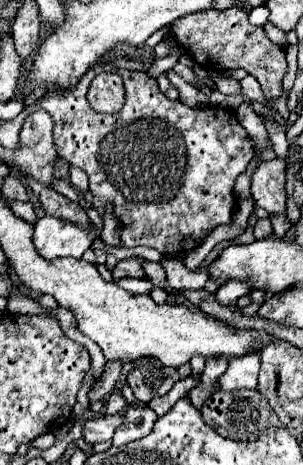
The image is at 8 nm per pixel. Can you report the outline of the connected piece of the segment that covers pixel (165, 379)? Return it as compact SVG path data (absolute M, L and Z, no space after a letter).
M135 360L133 370L127 374L127 384L131 386L135 398L147 404L157 396L165 396L175 382L187 378L189 374L189 364L183 364L183 368L163 368L159 360Z

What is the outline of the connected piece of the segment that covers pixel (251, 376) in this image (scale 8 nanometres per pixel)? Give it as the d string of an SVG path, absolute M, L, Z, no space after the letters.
M259 354L251 356L239 356L229 362L229 368L225 374L219 376L217 388L223 392L233 392L241 388L257 388L257 374L259 374L261 359Z

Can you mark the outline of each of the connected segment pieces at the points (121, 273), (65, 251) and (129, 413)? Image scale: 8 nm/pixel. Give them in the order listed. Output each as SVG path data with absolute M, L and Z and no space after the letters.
M127 258L127 260L121 260L115 266L115 270L113 270L113 278L145 278L143 260L145 258Z
M45 214L35 224L33 242L43 258L53 260L59 256L81 258L95 238L99 238L99 230L95 226L85 230L83 226L69 220Z
M129 406L123 412L123 424L115 430L113 444L123 446L127 442L139 440L147 436L153 430L153 424L157 420L157 414L151 408L133 408Z

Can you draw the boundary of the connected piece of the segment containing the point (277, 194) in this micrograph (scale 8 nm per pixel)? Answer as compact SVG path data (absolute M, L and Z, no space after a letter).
M287 160L259 162L251 174L251 196L255 206L265 208L269 214L285 214L285 170Z

